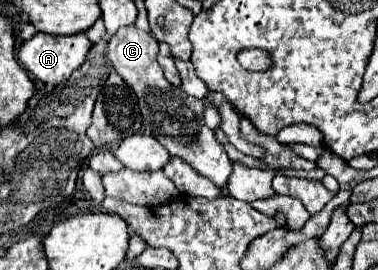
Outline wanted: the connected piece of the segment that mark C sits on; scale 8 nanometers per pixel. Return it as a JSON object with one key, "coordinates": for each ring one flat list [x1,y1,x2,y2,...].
{"coordinates":[[136,26,120,28,108,40,108,48,106,48,106,56,112,64,112,68,136,92,142,118,152,128,154,138,158,142,162,142,162,146,170,152,170,156,182,158,200,176,208,178,216,188,226,192,228,180,232,176,232,160,224,152,224,146,216,140,214,132,204,122,202,112,204,112,204,104,208,104,208,100,198,100,198,98,186,96,186,92,172,86,164,78,162,68,156,62,156,54,158,54,156,38,144,30,138,30]]}

